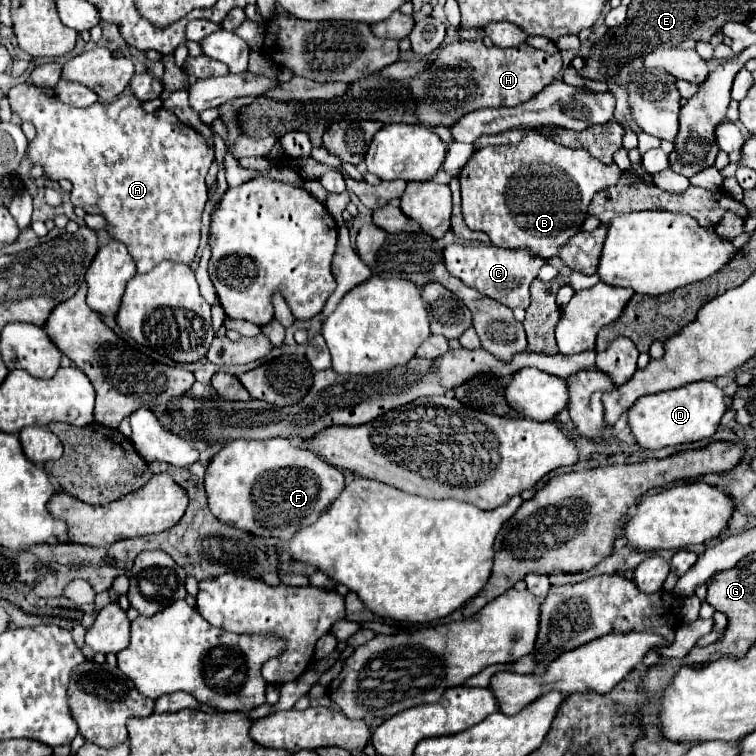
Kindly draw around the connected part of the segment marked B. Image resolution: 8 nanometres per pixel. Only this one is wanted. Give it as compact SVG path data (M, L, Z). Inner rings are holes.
M528 131L518 145L488 145L474 151L468 163L460 169L458 181L462 187L464 221L474 231L486 233L490 241L498 247L526 247L534 255L550 259L556 257L560 247L580 231L594 193L616 183L620 175L622 171L616 163L604 165L584 149L570 149L554 143L548 137L536 135L536 131Z

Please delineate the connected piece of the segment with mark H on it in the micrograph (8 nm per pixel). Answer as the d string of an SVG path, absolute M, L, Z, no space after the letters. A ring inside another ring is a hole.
M482 39L476 41L454 41L440 47L436 57L436 67L416 79L408 79L412 95L416 95L416 115L420 123L450 127L454 119L466 115L468 111L482 107L514 107L534 95L538 95L546 85L554 81L562 69L560 53L546 53L520 43L518 47L486 47Z

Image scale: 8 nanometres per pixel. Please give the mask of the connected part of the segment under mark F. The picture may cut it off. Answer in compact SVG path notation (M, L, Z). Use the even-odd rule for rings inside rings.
M284 437L262 441L232 439L208 463L204 485L208 507L222 523L258 537L288 541L330 507L344 489L344 475L314 453L294 447Z

